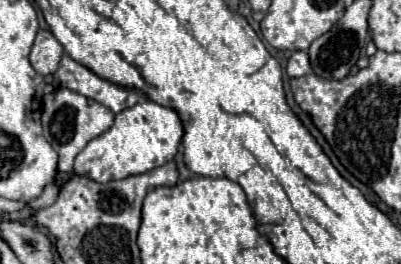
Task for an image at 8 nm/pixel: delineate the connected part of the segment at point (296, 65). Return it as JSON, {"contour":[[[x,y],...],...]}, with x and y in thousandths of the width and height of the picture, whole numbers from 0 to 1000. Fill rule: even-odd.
{"contour":[[[733,193],[728,216],[718,223],[718,254],[713,277],[723,292],[753,292],[763,277],[773,277],[773,231],[768,231],[768,201],[763,193]]]}

